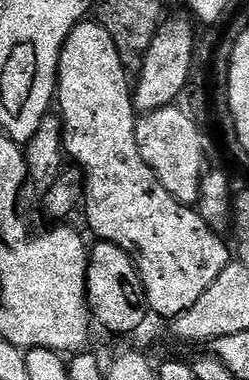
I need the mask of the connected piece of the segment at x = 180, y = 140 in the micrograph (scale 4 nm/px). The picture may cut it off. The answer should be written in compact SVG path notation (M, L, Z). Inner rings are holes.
M172 104L139 116L136 127L136 147L140 147L140 155L144 159L144 163L148 163L148 167L152 167L156 179L160 179L160 183L164 183L167 191L183 205L193 206L202 195L202 178L204 170L207 168L207 166L205 167L206 145L202 142L201 131L198 130L199 122L185 108L183 108L184 110L178 108L177 104Z

